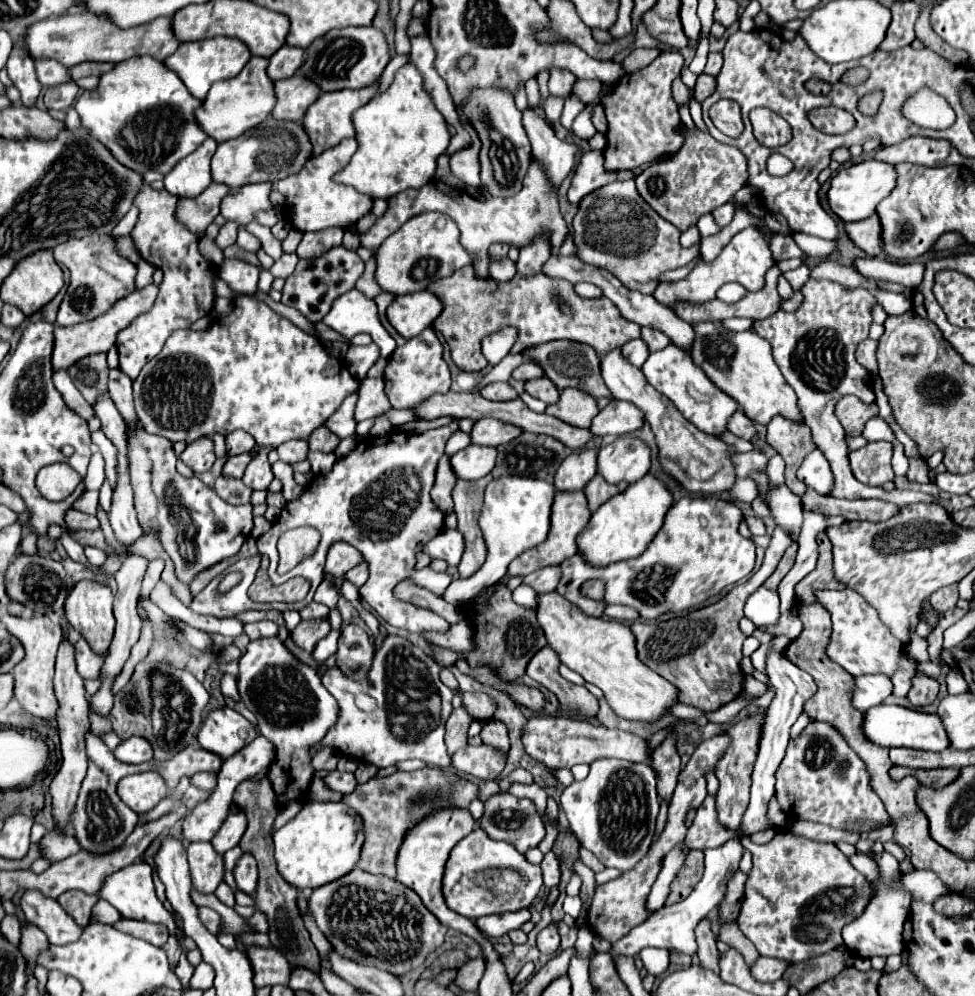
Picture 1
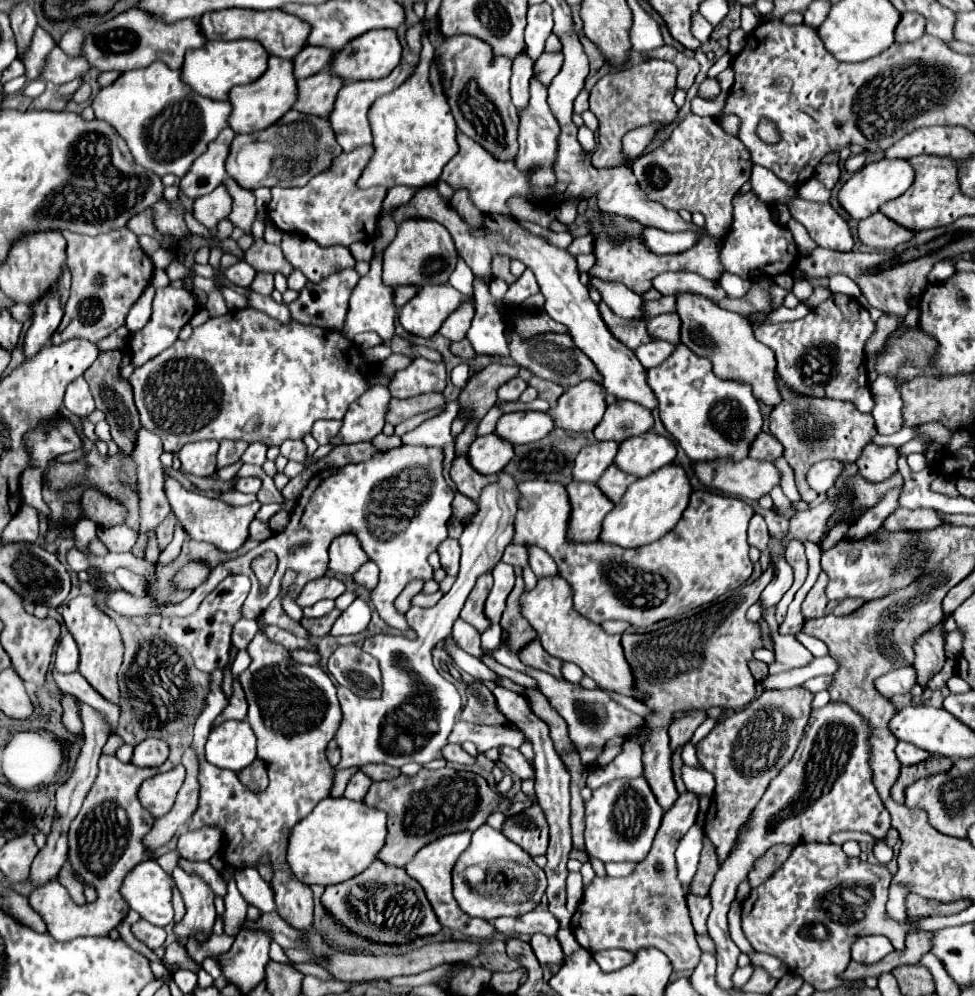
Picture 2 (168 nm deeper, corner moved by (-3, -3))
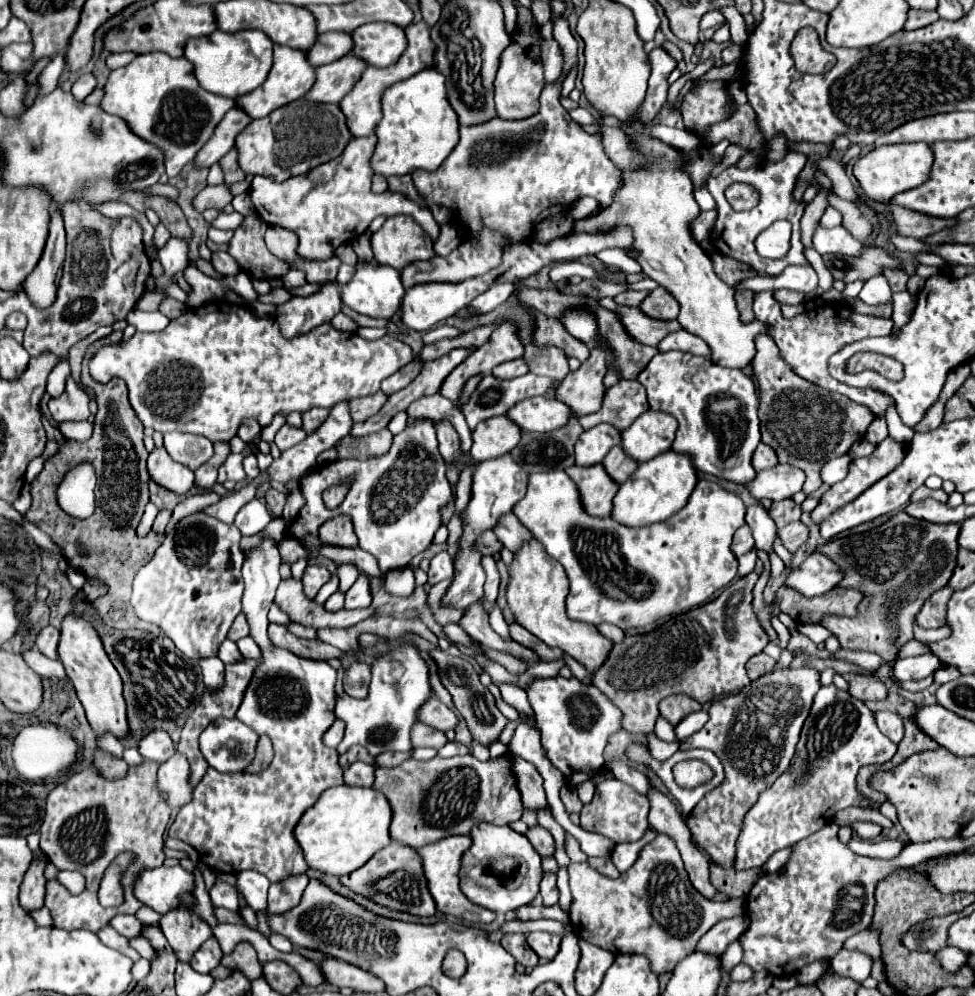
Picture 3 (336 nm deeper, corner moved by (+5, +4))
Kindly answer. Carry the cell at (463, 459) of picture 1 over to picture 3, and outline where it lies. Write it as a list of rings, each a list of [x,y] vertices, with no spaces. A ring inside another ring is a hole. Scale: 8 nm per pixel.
[[[493,417],[481,421],[473,429],[473,445],[469,453],[477,463],[481,463],[509,453],[519,443],[519,439],[521,429],[513,425],[513,421],[507,417]]]

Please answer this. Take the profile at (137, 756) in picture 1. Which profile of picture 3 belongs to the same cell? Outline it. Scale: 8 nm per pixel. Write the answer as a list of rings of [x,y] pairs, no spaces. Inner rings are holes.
[[[167,731],[147,733],[147,735],[139,741],[137,751],[141,753],[143,759],[151,759],[151,761],[157,761],[157,763],[167,761],[167,759],[175,753],[173,741],[171,741],[171,737],[167,735]]]

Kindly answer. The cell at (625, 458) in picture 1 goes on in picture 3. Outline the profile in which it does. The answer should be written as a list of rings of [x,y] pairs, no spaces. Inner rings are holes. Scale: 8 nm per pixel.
[[[645,411],[633,421],[629,429],[621,433],[621,449],[637,463],[649,461],[667,449],[675,439],[677,421],[665,413]]]

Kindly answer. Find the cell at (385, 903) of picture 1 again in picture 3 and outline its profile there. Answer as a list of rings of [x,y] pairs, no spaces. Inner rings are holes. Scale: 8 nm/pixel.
[[[391,843],[385,849],[377,851],[363,867],[355,869],[349,875],[341,877],[341,885],[351,889],[361,897],[369,897],[377,905],[383,905],[393,911],[403,911],[417,917],[433,917],[435,905],[429,897],[429,889],[425,885],[425,877],[421,873],[421,859],[417,853],[405,845]]]

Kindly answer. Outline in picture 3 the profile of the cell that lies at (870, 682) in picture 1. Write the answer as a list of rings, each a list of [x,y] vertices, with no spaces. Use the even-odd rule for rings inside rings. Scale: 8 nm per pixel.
[[[919,655],[919,657],[905,657],[897,659],[893,663],[893,677],[899,681],[909,681],[909,679],[923,679],[937,671],[941,667],[941,659],[937,655]]]

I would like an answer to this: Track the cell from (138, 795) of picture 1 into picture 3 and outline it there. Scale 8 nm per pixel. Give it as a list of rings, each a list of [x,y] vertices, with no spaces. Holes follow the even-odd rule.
[[[179,753],[161,763],[157,773],[157,789],[169,807],[183,807],[191,799],[187,777],[189,777],[189,763]]]

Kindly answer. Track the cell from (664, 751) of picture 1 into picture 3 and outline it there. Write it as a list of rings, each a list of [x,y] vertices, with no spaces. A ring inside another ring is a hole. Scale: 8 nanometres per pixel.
[[[669,695],[659,705],[661,717],[665,717],[673,727],[677,727],[689,713],[695,713],[695,711],[701,711],[701,703],[685,695]]]

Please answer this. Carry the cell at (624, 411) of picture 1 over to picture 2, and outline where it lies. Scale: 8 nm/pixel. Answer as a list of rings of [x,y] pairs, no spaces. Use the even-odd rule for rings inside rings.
[[[615,400],[607,406],[603,420],[595,426],[593,434],[597,440],[627,440],[631,436],[639,436],[653,426],[653,414],[649,408],[629,402]]]

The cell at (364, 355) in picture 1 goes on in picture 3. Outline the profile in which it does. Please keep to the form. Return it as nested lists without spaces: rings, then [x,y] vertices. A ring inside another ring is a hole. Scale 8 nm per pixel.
[[[359,327],[359,329],[357,329],[357,335],[359,335],[359,337],[363,337],[363,339],[367,339],[367,341],[381,339],[386,332],[386,328]]]

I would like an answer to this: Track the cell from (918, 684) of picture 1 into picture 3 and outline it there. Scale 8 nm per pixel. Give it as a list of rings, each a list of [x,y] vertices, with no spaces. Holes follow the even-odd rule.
[[[949,587],[937,591],[929,601],[923,605],[923,609],[917,615],[917,625],[923,629],[937,629],[945,625],[945,613],[947,613],[947,603],[951,599],[953,591]]]

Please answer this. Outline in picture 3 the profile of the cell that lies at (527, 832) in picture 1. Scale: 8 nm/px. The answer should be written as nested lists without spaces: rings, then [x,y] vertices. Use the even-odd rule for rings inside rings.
[[[541,825],[529,827],[529,831],[525,833],[525,837],[529,839],[529,843],[535,847],[535,851],[539,855],[553,855],[555,851],[555,841],[551,837],[551,833],[547,829],[543,829]]]

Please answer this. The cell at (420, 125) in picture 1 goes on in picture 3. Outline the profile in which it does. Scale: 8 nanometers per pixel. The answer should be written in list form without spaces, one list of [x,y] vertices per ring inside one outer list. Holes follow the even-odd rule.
[[[433,67],[423,69],[423,71],[415,73],[413,77],[387,87],[381,95],[381,113],[383,113],[383,117],[375,129],[377,145],[375,145],[375,153],[371,157],[371,169],[383,177],[407,175],[417,169],[437,169],[437,165],[441,165],[447,159],[447,155],[455,149],[455,145],[459,141],[457,115],[453,113],[453,109],[445,97],[445,77],[441,77],[441,73],[437,73]]]

